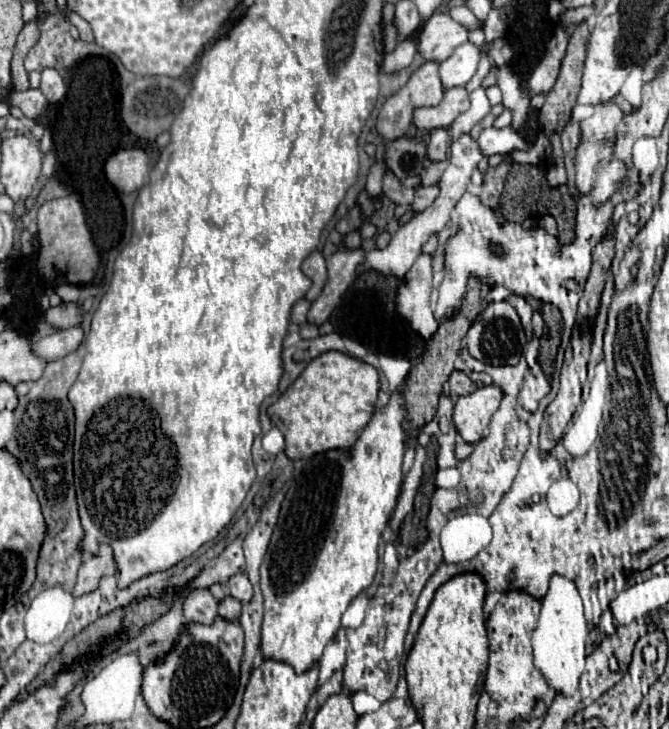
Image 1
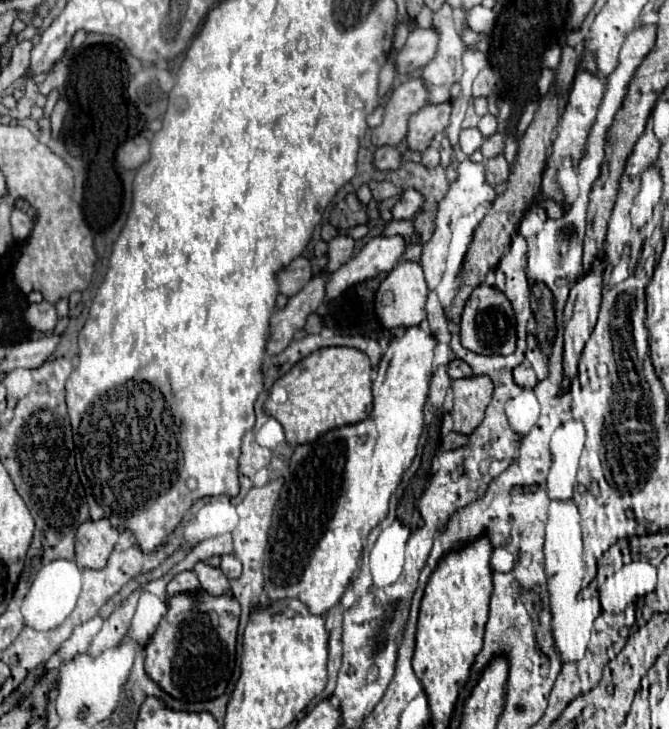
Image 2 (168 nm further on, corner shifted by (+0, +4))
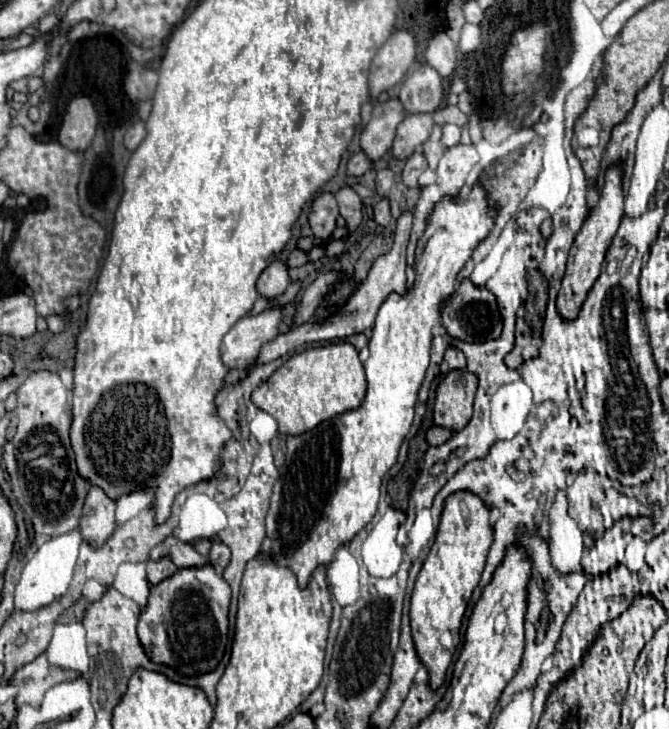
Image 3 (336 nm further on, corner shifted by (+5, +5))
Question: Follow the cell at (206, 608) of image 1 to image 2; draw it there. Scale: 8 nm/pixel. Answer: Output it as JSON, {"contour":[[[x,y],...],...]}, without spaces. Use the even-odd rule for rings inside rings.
{"contour":[[[183,571],[167,583],[167,595],[177,595],[185,591],[191,591],[191,593],[199,591],[199,579],[195,577],[193,571]]]}

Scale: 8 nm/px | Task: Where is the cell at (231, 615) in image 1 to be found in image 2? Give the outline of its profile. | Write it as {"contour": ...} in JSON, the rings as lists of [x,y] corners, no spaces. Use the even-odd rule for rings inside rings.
{"contour":[[[195,563],[193,571],[199,577],[201,587],[211,595],[223,595],[229,593],[229,579],[223,577],[223,571],[219,567],[211,567],[209,563]]]}

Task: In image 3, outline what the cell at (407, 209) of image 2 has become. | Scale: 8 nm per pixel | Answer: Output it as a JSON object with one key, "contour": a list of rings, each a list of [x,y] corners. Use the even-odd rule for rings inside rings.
{"contour":[[[380,200],[376,206],[374,206],[374,220],[380,224],[380,226],[388,226],[390,220],[392,220],[392,212],[390,212],[390,200]]]}

